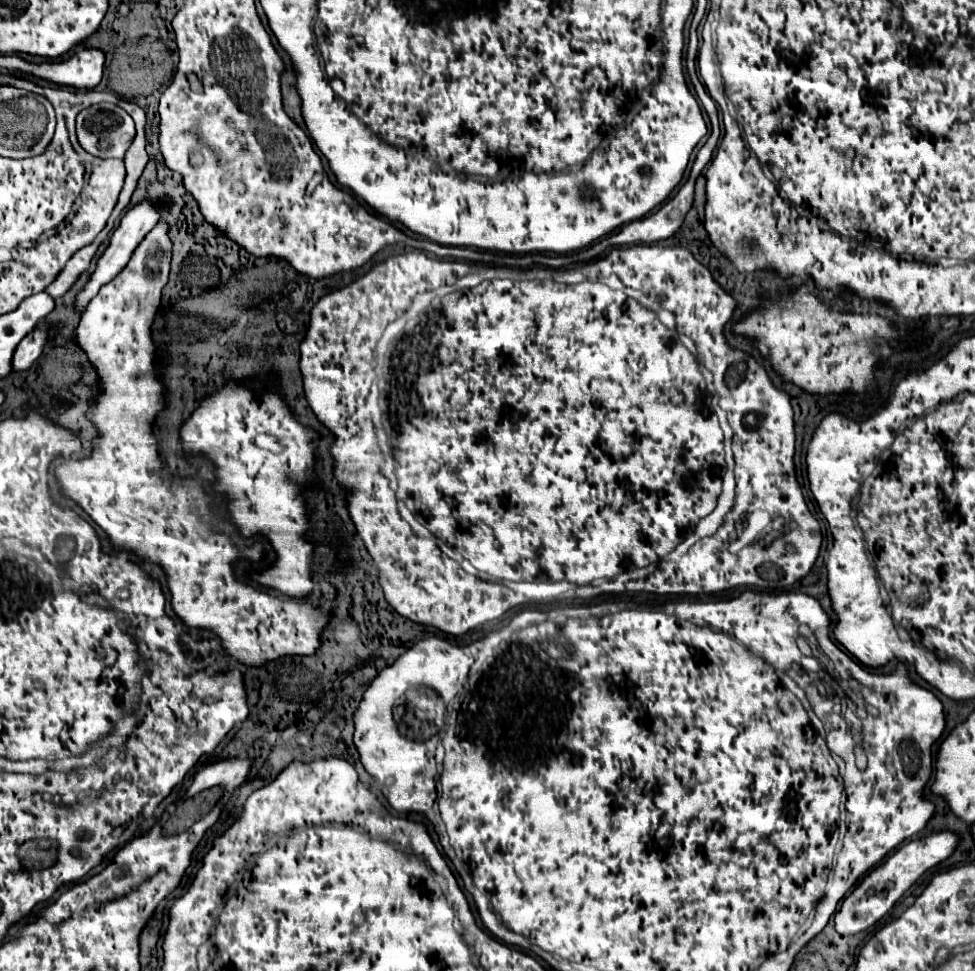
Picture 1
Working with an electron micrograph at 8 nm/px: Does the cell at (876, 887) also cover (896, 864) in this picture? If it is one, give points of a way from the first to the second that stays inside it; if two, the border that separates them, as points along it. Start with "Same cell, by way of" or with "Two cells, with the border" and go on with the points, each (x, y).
Same cell, by way of (886, 875)

